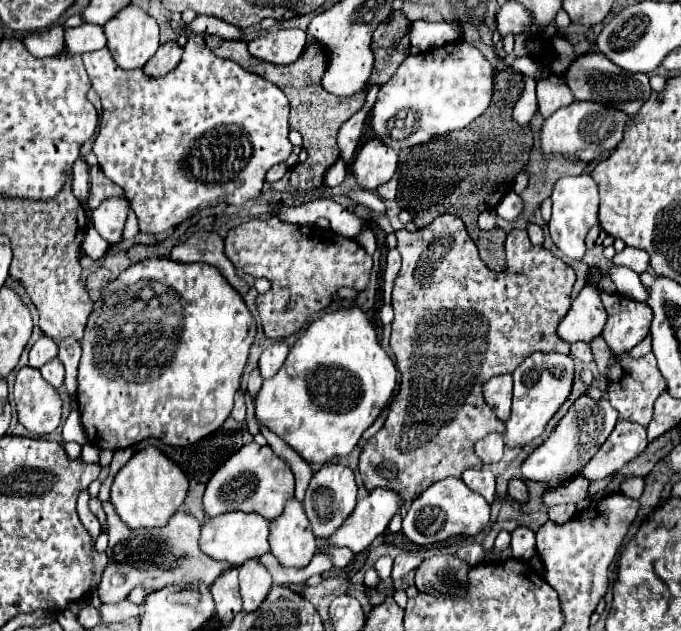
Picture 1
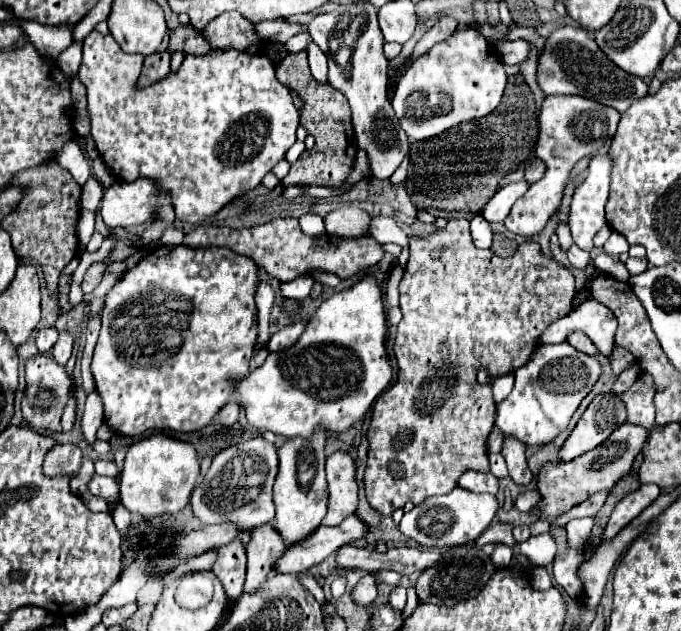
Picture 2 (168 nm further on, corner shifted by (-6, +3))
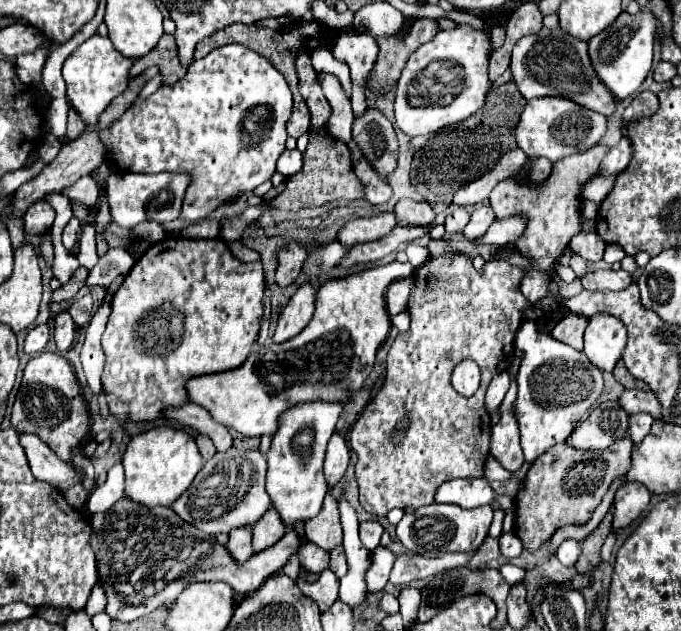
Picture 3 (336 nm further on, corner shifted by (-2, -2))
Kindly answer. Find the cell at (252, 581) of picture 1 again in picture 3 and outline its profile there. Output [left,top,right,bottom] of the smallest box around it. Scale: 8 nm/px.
[253,507,285,551]

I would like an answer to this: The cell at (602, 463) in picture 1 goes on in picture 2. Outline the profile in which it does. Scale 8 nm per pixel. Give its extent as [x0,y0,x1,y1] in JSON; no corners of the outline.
[531,422,647,518]

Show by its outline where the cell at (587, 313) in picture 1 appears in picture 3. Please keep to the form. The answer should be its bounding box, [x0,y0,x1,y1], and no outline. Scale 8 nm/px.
[583,313,627,371]

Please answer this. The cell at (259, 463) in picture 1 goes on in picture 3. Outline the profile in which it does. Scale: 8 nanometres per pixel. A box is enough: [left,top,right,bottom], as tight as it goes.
[171,447,271,533]

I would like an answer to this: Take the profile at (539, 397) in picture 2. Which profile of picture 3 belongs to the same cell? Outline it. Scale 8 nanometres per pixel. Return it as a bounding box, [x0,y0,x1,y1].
[513,321,603,461]

